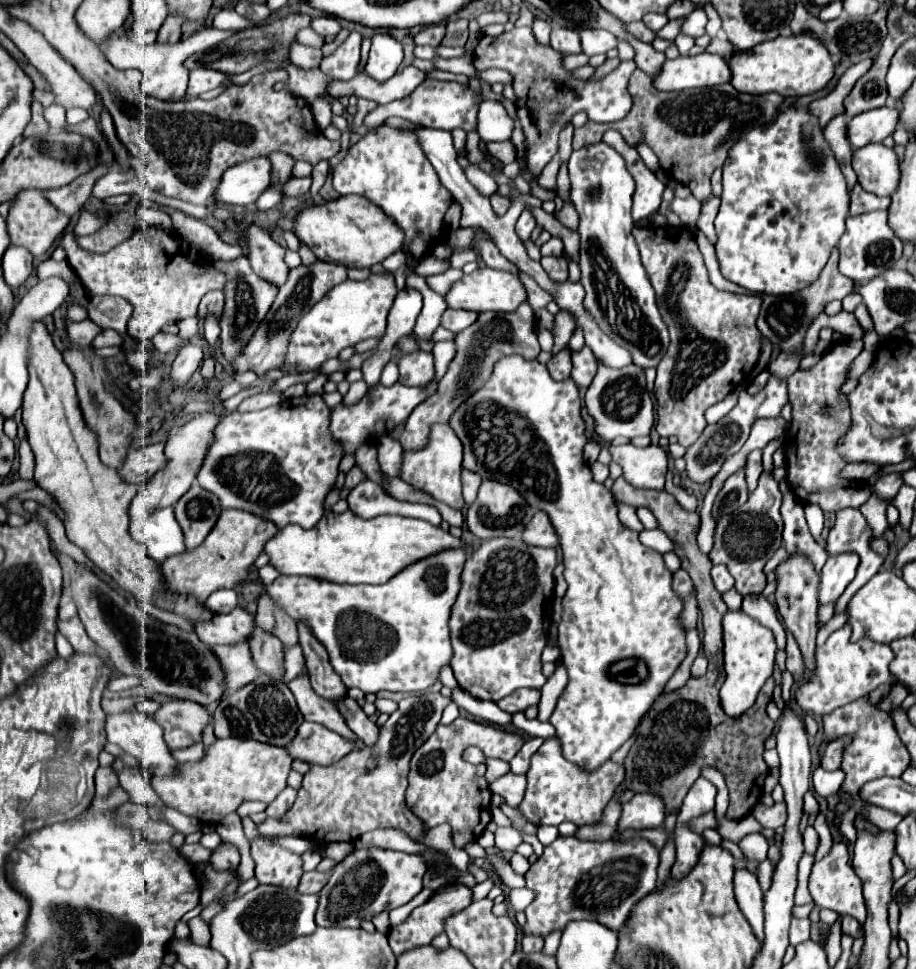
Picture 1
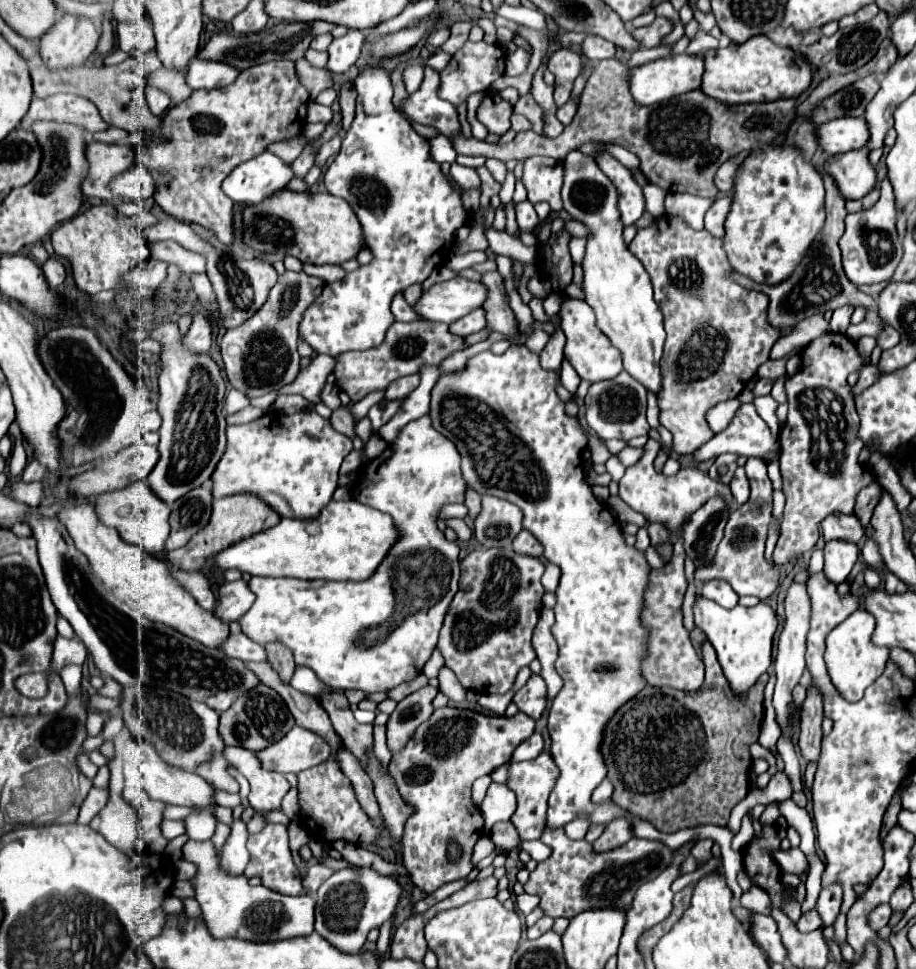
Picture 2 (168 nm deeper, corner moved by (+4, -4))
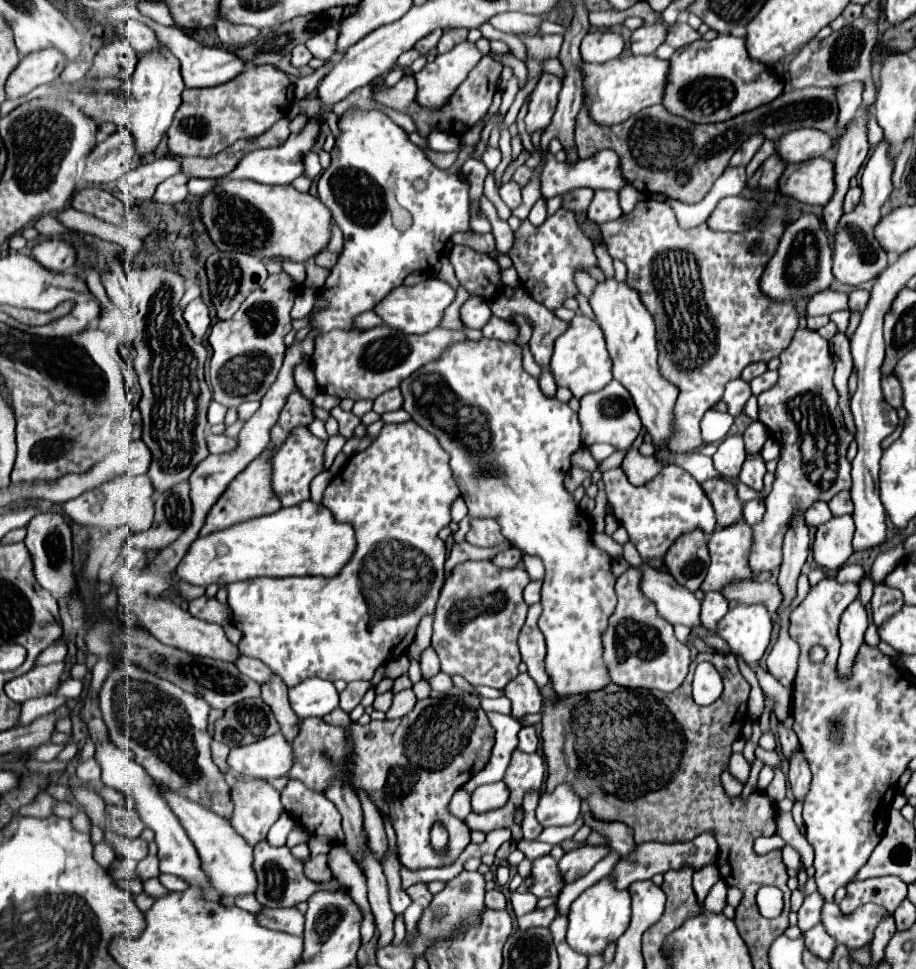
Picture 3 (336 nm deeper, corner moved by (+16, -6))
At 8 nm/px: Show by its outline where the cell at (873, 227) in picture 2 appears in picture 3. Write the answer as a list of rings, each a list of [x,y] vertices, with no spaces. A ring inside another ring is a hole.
[[[882,139],[874,147],[868,163],[864,165],[862,179],[860,179],[860,187],[862,187],[860,205],[852,213],[844,213],[838,223],[838,235],[834,239],[832,273],[844,285],[858,287],[860,283],[876,279],[876,275],[880,275],[880,271],[884,271],[884,267],[888,265],[886,251],[876,243],[872,235],[872,227],[880,221],[880,207],[886,203],[888,195],[892,193],[892,171],[894,171],[894,159],[890,157],[890,145],[886,139]]]

